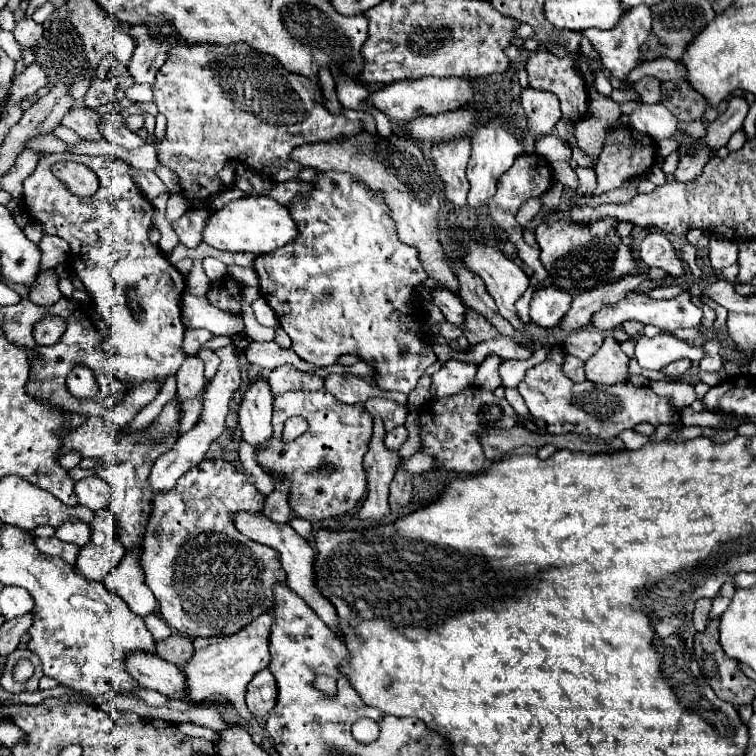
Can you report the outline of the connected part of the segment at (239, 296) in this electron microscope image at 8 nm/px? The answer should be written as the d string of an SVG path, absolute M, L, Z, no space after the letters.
M231 275L223 277L221 281L213 283L207 291L207 299L213 307L219 307L227 313L233 315L241 315L241 303L243 303L243 289L239 285L239 281L235 281Z

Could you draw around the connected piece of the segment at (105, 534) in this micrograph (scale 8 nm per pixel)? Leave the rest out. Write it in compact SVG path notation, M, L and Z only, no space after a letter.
M107 507L99 513L95 513L95 519L91 525L103 525L103 531L97 531L93 527L93 537L103 537L101 541L91 539L85 547L79 551L79 559L75 561L73 569L91 581L103 581L109 571L123 559L123 547L119 539L115 539L115 515Z

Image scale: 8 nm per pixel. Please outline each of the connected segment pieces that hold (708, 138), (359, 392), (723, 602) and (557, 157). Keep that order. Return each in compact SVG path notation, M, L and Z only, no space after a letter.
M743 99L737 101L729 101L725 113L721 113L709 127L707 127L707 135L703 137L703 141L711 147L711 149L719 149L723 147L731 135L743 125L745 115L749 111L749 103Z
M329 375L325 379L325 391L335 395L335 399L339 399L339 403L349 403L349 405L365 403L369 397L387 395L387 391L383 393L375 385L369 385L363 379L353 377L353 375Z
M715 597L713 599L713 607L709 611L709 621L715 619L715 617L719 617L727 607L729 607L729 599L727 597Z
M547 135L537 139L537 155L545 157L549 163L555 161L569 161L571 159L571 147L563 143L557 135Z

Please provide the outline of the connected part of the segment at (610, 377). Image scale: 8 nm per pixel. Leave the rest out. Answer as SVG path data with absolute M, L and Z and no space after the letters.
M607 335L601 349L585 363L587 379L601 385L615 385L627 381L629 375L629 357L621 351L619 343Z

